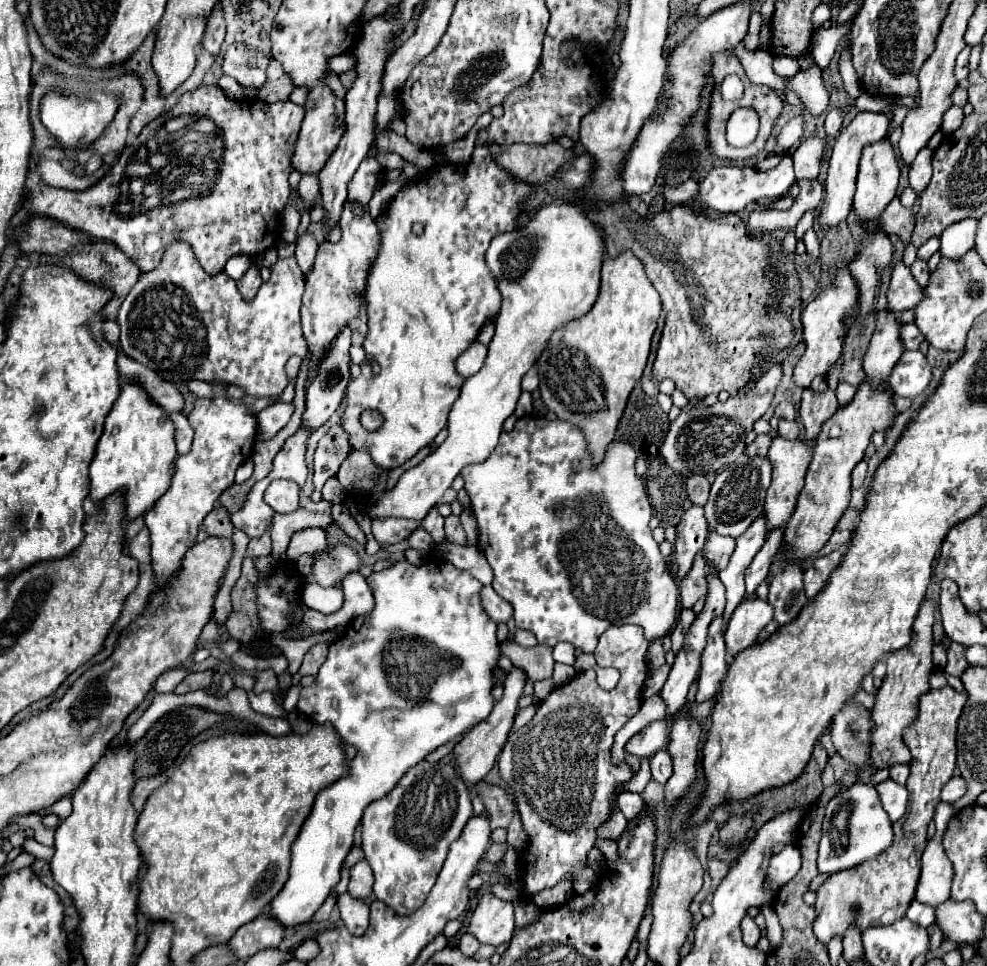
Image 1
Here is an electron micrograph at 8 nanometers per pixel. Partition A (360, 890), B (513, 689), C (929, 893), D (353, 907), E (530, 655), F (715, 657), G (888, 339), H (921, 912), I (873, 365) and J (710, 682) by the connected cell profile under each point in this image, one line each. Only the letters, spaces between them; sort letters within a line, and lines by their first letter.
A
B
C
D
E
F J
G I
H

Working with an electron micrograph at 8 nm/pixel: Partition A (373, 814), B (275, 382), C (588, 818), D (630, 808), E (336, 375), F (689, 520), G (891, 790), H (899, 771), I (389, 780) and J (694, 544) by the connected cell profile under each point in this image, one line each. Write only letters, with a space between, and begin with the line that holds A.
A
B
C
D
E
F J
G
H
I

